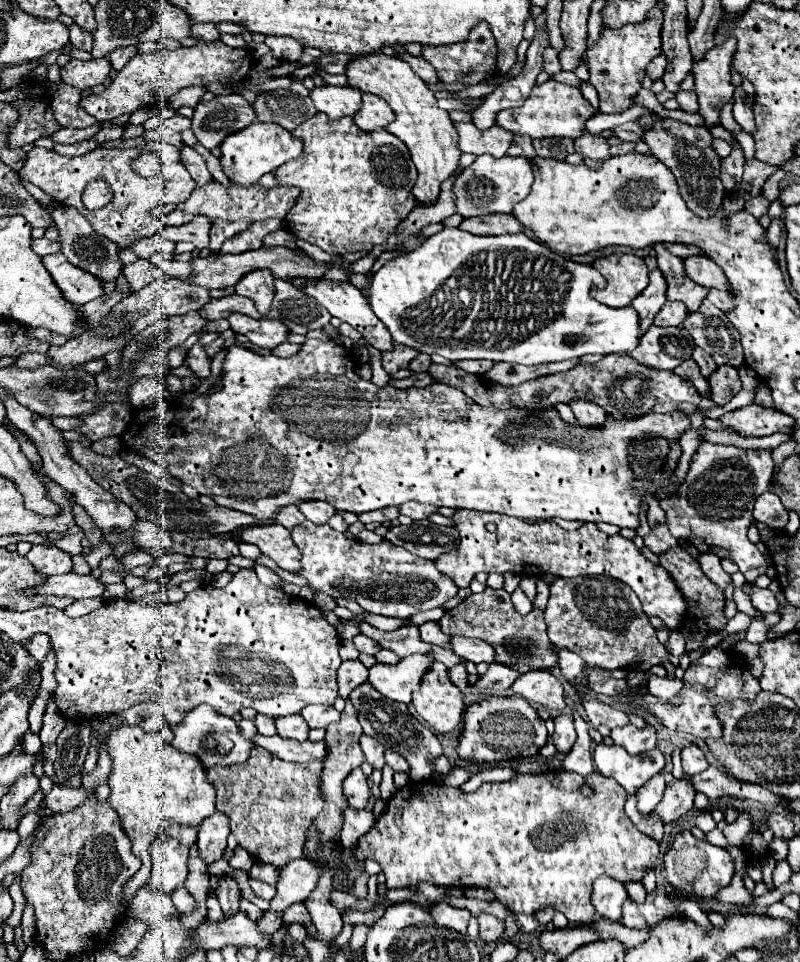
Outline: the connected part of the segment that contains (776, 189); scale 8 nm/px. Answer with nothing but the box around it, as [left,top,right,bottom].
[764,176,780,200]

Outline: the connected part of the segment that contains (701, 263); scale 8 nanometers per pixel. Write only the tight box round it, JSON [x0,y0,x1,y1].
[684,256,728,290]

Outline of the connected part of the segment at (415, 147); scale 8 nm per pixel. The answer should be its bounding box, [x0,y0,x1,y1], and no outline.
[346,52,460,206]

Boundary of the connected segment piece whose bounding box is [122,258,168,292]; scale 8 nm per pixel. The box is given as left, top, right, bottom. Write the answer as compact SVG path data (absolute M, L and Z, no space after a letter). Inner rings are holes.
M136 260L134 264L124 266L124 276L130 282L130 288L136 292L140 288L144 288L146 284L150 284L156 278L168 278L166 274L162 274L162 270L158 266L154 266L150 260Z

